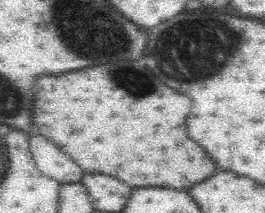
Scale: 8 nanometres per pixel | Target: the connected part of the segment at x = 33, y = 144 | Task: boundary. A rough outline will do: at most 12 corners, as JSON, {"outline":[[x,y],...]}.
{"outline":[[43,136],[29,150],[43,176],[79,182],[83,172]]}

